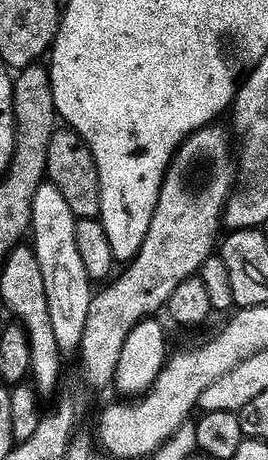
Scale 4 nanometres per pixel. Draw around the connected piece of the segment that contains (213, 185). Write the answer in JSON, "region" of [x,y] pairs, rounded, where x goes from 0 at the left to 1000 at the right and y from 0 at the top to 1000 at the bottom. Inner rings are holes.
{"region":[[[784,272],[743,280],[705,296],[646,337],[642,350],[616,378],[616,391],[593,420],[593,446],[578,454],[578,472],[563,480],[563,498],[519,541],[511,561],[478,574],[470,589],[444,607],[425,604],[392,628],[373,628],[351,639],[332,667],[325,702],[295,778],[313,807],[325,811],[328,833],[362,846],[407,846],[422,835],[459,752],[489,720],[556,687],[601,678],[627,665],[638,637],[698,607],[716,607],[739,596],[780,557],[799,552],[817,528],[810,500],[828,500],[840,474],[840,450],[854,430],[877,415],[869,402],[877,385],[877,346],[869,354],[869,320],[854,313],[854,293],[825,272]]]}

